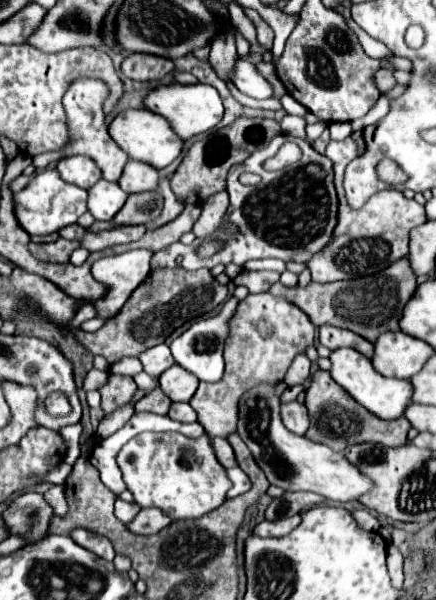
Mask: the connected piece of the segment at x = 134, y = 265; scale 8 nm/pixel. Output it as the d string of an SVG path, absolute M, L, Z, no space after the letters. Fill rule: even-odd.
M132 249L120 255L98 259L92 265L92 275L110 287L110 295L100 301L80 301L80 305L92 303L96 305L98 315L114 317L128 301L132 291L148 277L150 257L152 253L146 249Z

